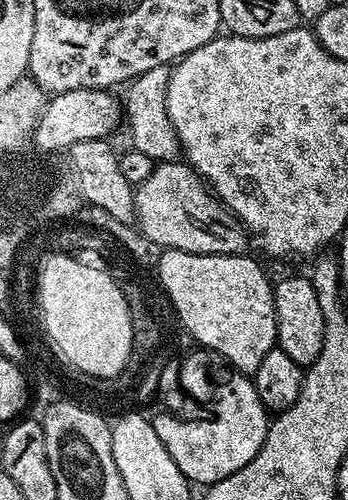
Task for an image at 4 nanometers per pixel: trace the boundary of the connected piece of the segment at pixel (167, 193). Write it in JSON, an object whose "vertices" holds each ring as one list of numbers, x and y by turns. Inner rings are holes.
{"vertices":[[159,161,152,173,135,187,135,217,138,230,161,249,194,255,242,255,248,250,249,232,209,190,198,173,183,161]]}

